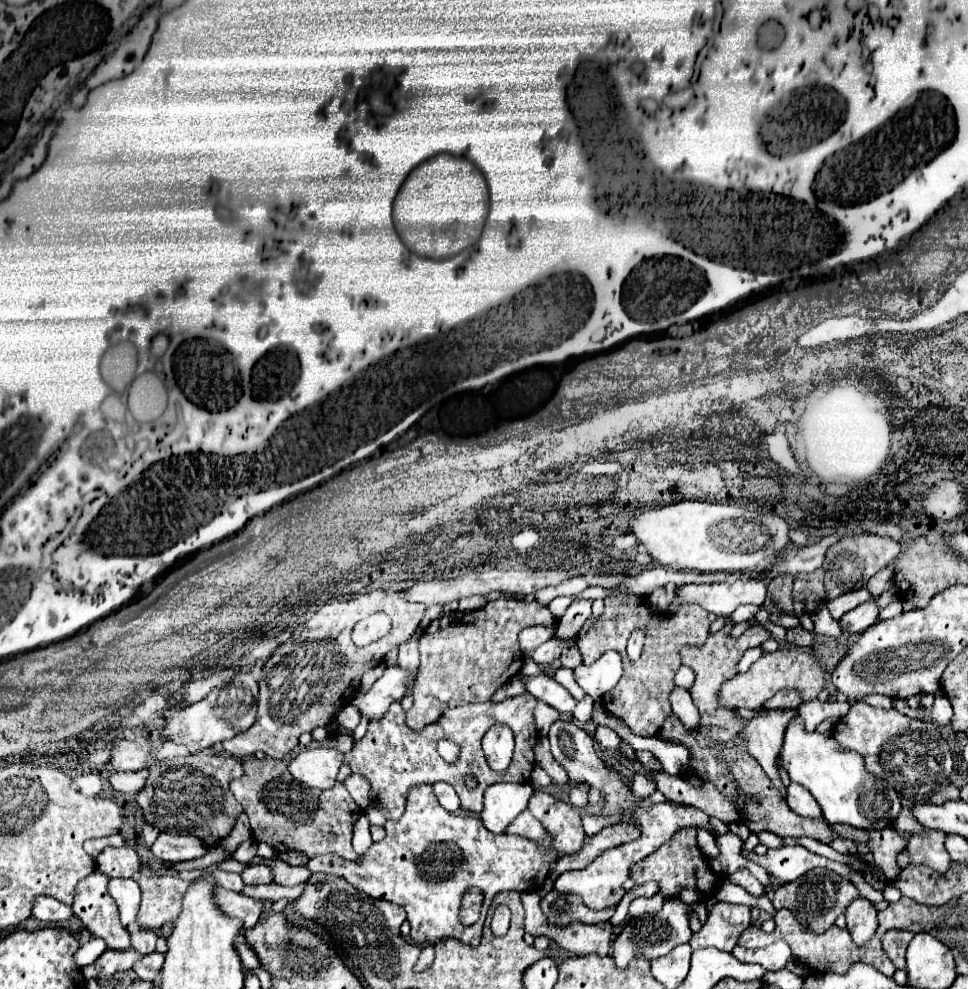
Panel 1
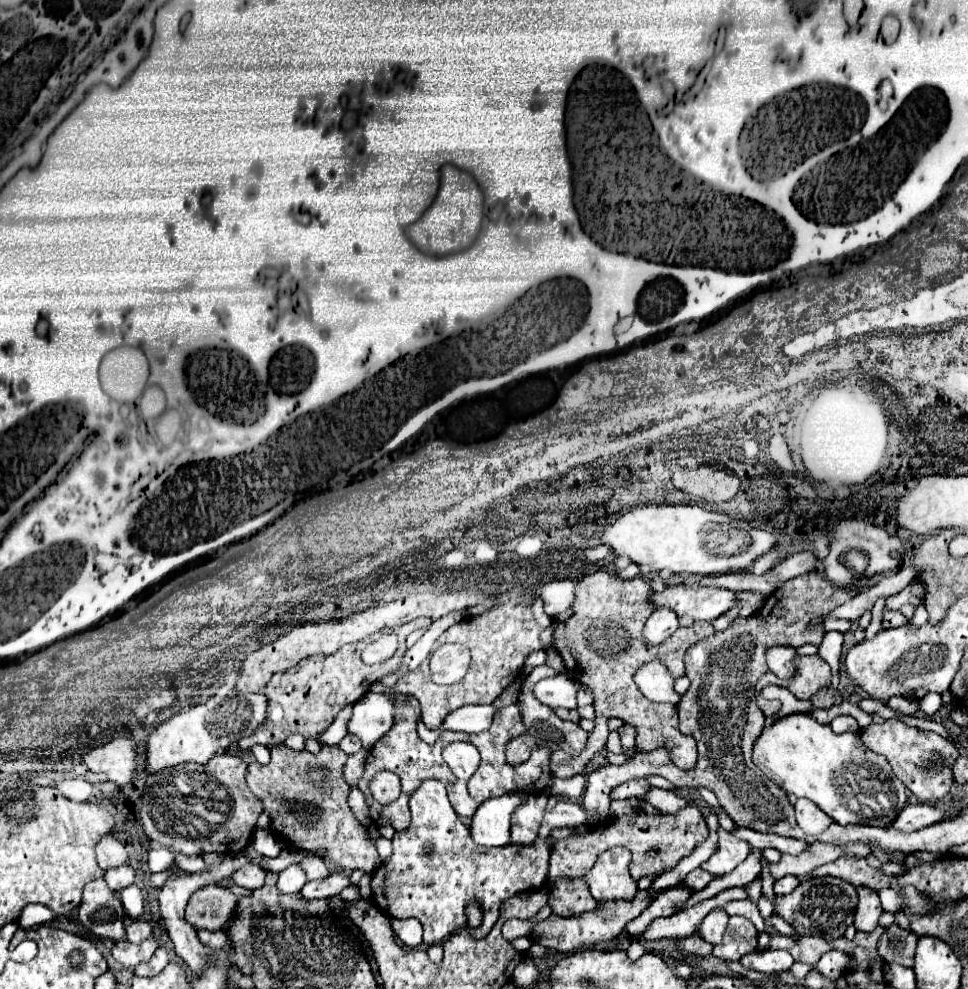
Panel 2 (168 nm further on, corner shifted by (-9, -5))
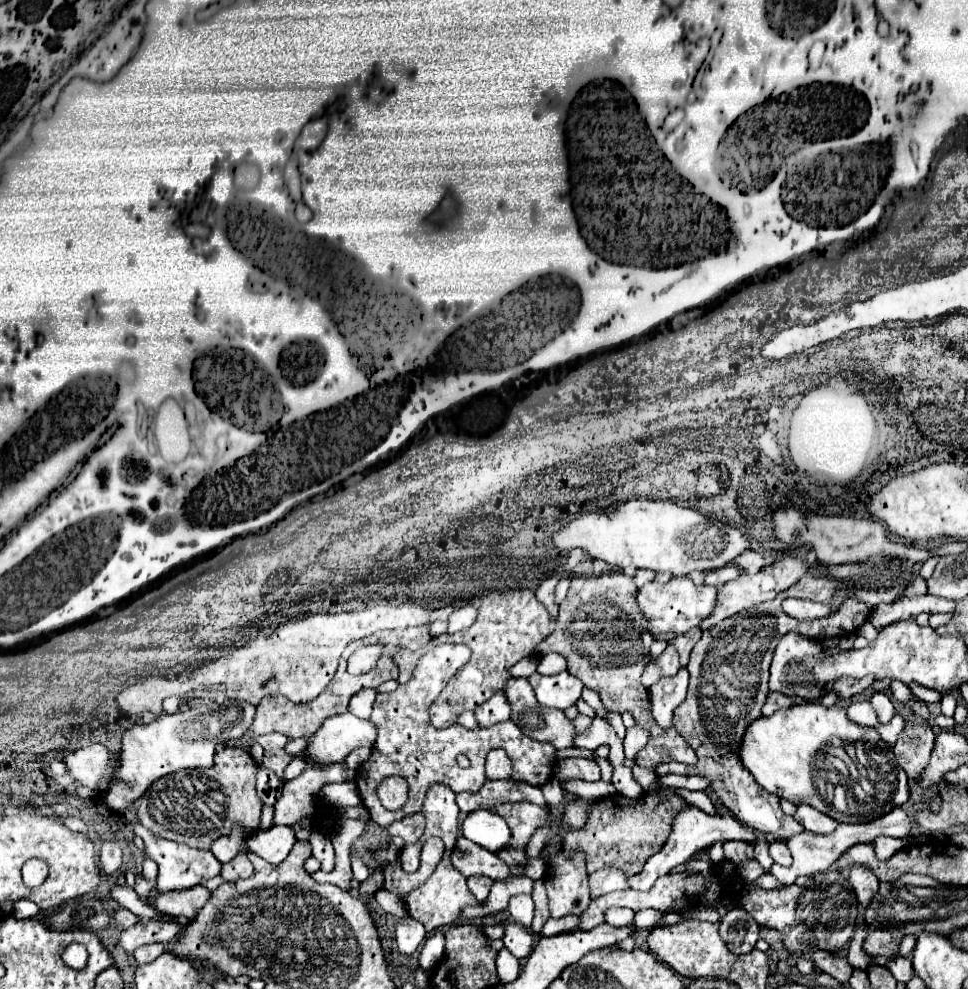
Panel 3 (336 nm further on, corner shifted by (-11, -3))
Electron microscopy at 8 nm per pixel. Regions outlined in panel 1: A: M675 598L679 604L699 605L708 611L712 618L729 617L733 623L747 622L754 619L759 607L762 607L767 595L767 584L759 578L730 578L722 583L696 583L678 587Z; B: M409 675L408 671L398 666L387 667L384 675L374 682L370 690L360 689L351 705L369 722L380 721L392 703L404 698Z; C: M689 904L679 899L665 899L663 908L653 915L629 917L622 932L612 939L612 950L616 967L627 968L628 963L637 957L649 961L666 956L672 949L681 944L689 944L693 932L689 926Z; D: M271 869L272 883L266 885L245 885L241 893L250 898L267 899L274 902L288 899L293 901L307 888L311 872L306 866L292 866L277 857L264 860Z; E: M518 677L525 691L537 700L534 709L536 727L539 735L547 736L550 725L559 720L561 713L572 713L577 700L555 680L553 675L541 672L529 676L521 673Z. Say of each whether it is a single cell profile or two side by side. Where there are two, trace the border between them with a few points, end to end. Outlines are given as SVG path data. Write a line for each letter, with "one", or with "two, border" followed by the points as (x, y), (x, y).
A: two, border (758, 607), (752, 604), (741, 604), (728, 616)
B: one
C: one
D: two, border (272, 883), (284, 886), (293, 886), (302, 882), (306, 883)
E: two, border (537, 701), (540, 700), (551, 705), (560, 713)

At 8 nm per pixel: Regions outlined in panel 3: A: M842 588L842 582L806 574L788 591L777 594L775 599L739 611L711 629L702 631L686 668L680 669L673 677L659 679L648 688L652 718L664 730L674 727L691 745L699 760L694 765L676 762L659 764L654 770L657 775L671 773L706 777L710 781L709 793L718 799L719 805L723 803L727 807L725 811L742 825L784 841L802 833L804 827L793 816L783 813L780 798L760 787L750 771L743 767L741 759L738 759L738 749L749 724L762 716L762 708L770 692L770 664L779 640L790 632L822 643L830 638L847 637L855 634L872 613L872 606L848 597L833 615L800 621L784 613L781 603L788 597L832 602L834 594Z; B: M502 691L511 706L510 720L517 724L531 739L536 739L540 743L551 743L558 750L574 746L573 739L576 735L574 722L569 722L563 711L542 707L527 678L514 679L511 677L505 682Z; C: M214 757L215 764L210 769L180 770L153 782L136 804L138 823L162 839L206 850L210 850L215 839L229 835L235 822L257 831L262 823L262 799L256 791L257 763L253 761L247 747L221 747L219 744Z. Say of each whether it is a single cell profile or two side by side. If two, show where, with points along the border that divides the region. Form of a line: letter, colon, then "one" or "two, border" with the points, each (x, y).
A: two, border (686, 668), (688, 672), (687, 690), (684, 698), (673, 710), (672, 724), (674, 726)
B: one
C: one

